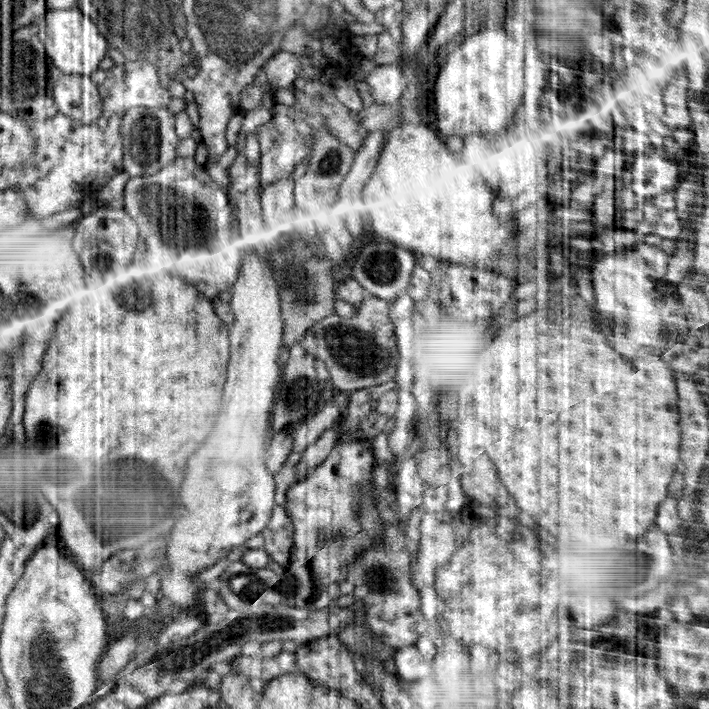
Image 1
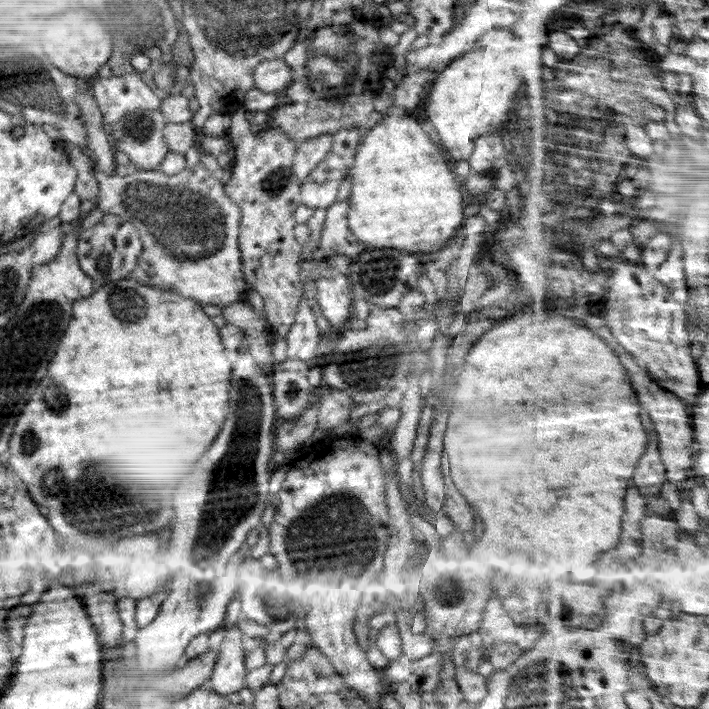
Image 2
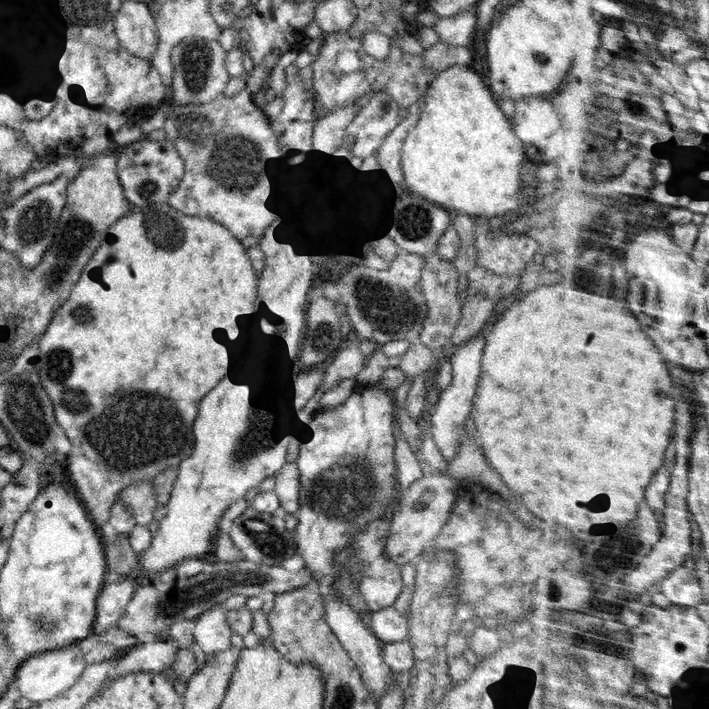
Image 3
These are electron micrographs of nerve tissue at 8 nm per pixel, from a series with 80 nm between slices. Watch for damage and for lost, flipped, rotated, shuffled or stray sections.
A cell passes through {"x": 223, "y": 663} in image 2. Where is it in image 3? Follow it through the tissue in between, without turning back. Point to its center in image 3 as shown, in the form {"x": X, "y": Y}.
{"x": 212, "y": 630}

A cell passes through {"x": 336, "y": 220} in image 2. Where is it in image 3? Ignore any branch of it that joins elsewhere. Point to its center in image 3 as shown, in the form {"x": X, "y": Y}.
{"x": 389, "y": 157}

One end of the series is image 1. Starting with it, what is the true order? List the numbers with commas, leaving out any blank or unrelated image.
1, 3, 2

